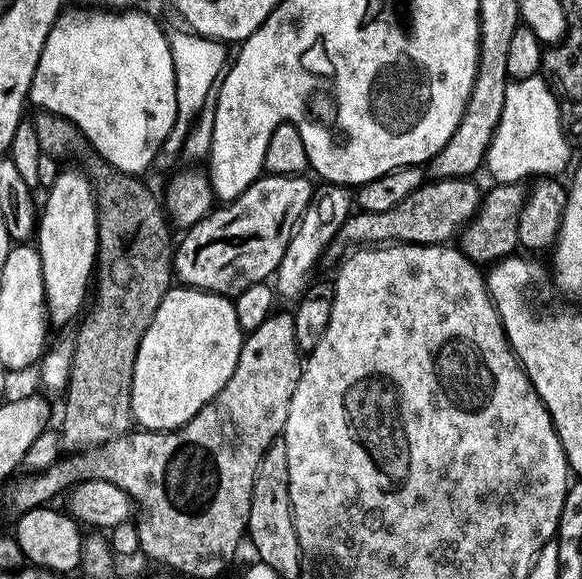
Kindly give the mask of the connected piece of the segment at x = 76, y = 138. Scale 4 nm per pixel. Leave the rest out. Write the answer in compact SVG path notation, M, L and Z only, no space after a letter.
M40 110L37 115L31 121L34 132L38 132L40 153L57 160L81 158L88 181L92 183L92 194L96 198L100 249L98 273L94 278L96 307L85 318L80 332L74 336L76 348L68 388L63 395L64 419L60 422L61 427L59 426L60 440L65 451L88 452L106 442L113 442L115 438L120 438L133 429L130 396L134 380L134 360L138 356L138 344L142 344L142 336L146 336L146 328L150 328L154 312L158 312L158 304L162 304L166 292L174 285L174 237L172 238L173 231L161 199L160 202L156 199L155 192L143 182L143 177L122 172L93 152L80 129L70 120L49 110Z

